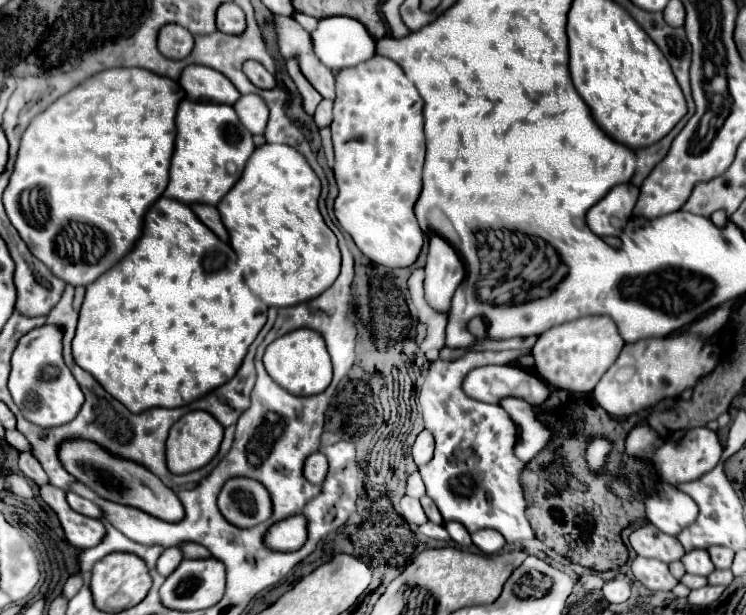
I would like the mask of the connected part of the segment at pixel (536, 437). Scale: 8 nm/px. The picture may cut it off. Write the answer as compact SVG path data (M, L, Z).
M504 398L500 406L508 412L508 416L518 426L518 442L514 454L522 462L530 462L550 440L552 430L538 422L534 408L520 398Z

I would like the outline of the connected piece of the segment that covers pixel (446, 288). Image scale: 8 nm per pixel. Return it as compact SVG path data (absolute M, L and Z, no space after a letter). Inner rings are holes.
M430 234L430 252L426 262L424 296L430 308L448 314L454 290L464 278L464 266L456 250L440 236Z

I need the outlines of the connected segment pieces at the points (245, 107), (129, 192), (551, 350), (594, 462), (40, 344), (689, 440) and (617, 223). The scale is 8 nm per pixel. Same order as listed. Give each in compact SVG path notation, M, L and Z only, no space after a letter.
M256 94L240 96L234 104L234 110L240 118L240 122L252 132L252 134L264 134L266 122L268 122L268 106L262 98Z
M110 68L110 70L104 70L104 72L84 80L74 90L60 96L54 104L50 104L44 112L40 112L30 122L30 126L26 128L26 132L22 136L22 144L18 150L14 172L10 176L10 184L4 190L4 208L6 208L6 214L12 222L12 226L18 230L20 238L26 242L30 252L40 262L44 262L54 276L58 276L60 280L64 280L66 284L72 284L72 286L88 286L132 250L134 242L140 238L142 220L144 220L146 210L158 196L162 196L162 192L168 186L168 170L170 170L170 158L174 152L174 136L176 136L174 116L176 116L178 102L184 96L186 96L186 92L180 88L180 84L170 78L158 76L154 72L146 72L142 68Z
M584 316L544 332L534 344L532 356L536 360L536 374L548 384L572 392L592 392L606 370L616 362L624 348L624 340L614 320L606 316Z
M594 438L590 444L588 444L588 448L586 448L586 460L588 460L588 466L590 466L590 470L594 470L594 472L600 472L602 470L602 466L604 466L604 458L606 458L606 454L610 452L610 442L608 440L598 440L598 438Z
M40 326L20 338L12 354L12 372L8 380L14 404L26 420L42 428L56 428L74 420L84 404L80 384L62 360L62 332L58 326Z
M692 428L684 434L684 438L680 442L666 442L654 456L654 466L658 468L660 476L664 480L668 480L670 484L682 484L682 482L690 482L700 478L702 474L710 472L722 454L722 446L720 440L716 436L714 430L710 428Z
M634 184L614 186L598 204L594 204L588 210L588 228L596 236L620 236L632 214L636 200L638 188Z

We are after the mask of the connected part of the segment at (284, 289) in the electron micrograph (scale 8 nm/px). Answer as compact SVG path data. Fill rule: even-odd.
M264 144L254 150L236 186L218 202L246 286L268 306L294 306L320 296L338 278L336 236L318 212L320 180L292 146Z

